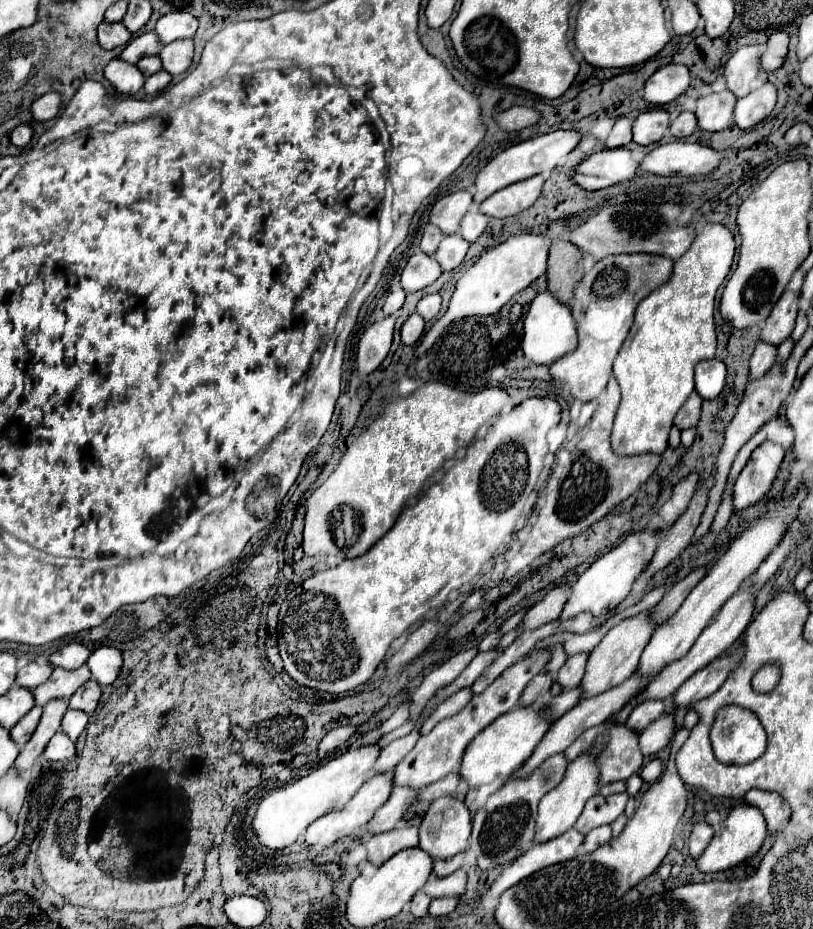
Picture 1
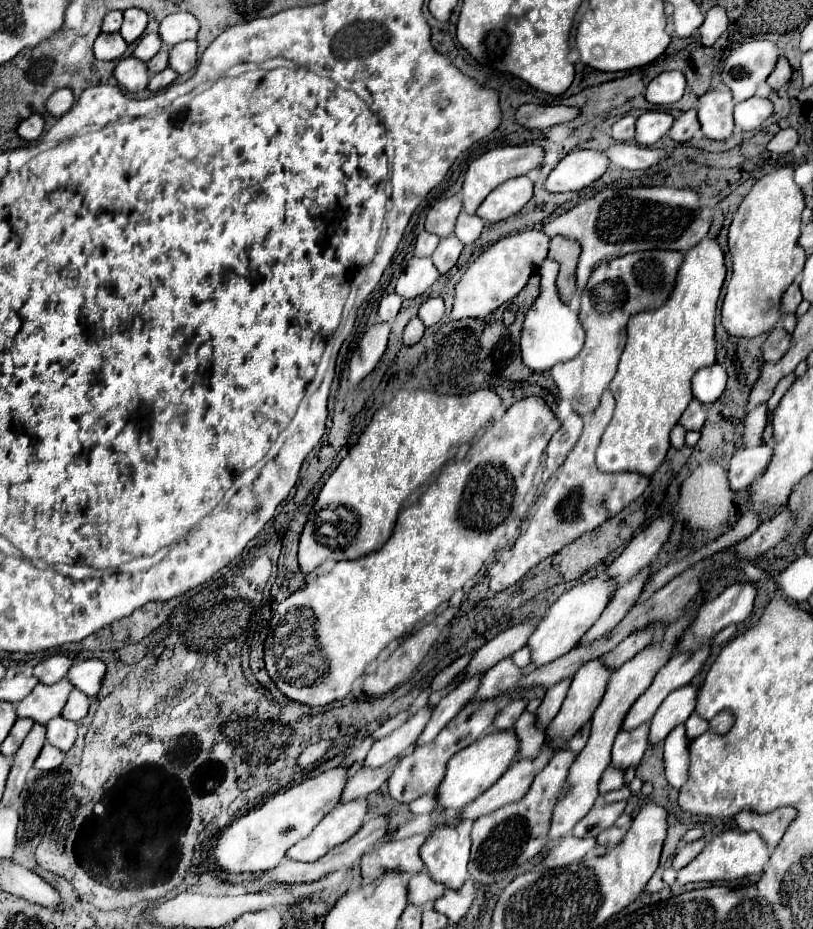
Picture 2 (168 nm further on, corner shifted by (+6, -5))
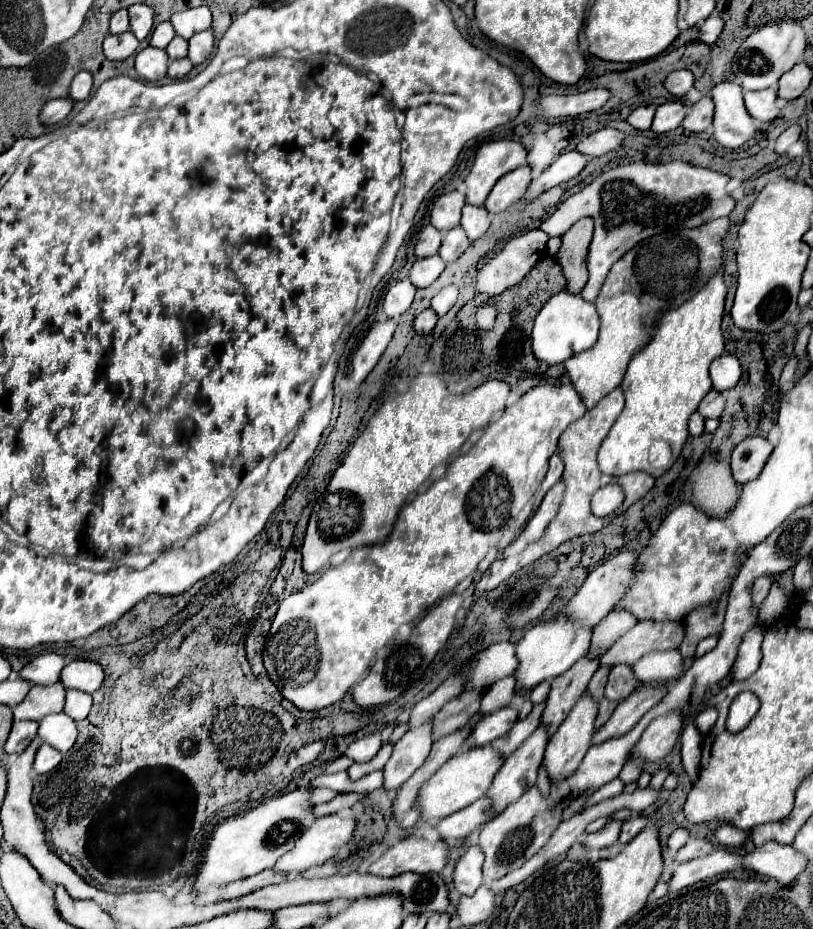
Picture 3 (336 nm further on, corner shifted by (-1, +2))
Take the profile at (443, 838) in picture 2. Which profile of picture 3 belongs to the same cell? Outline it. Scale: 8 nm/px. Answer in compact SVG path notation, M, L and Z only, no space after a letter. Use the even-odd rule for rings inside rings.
M474 844L456 864L454 874L454 888L462 896L472 896L482 886L482 862L484 854L480 852L480 846Z

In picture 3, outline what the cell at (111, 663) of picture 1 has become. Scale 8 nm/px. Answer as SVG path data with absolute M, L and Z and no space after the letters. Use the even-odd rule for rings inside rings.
M74 660L64 666L60 674L60 682L66 690L82 690L82 692L96 692L104 680L104 672L96 662L88 660Z

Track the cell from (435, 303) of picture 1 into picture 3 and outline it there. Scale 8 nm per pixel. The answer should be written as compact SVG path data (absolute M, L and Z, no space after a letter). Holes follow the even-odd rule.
M446 286L442 288L434 298L432 298L432 310L438 314L438 316L444 316L456 302L456 296L458 296L458 288L456 286Z

